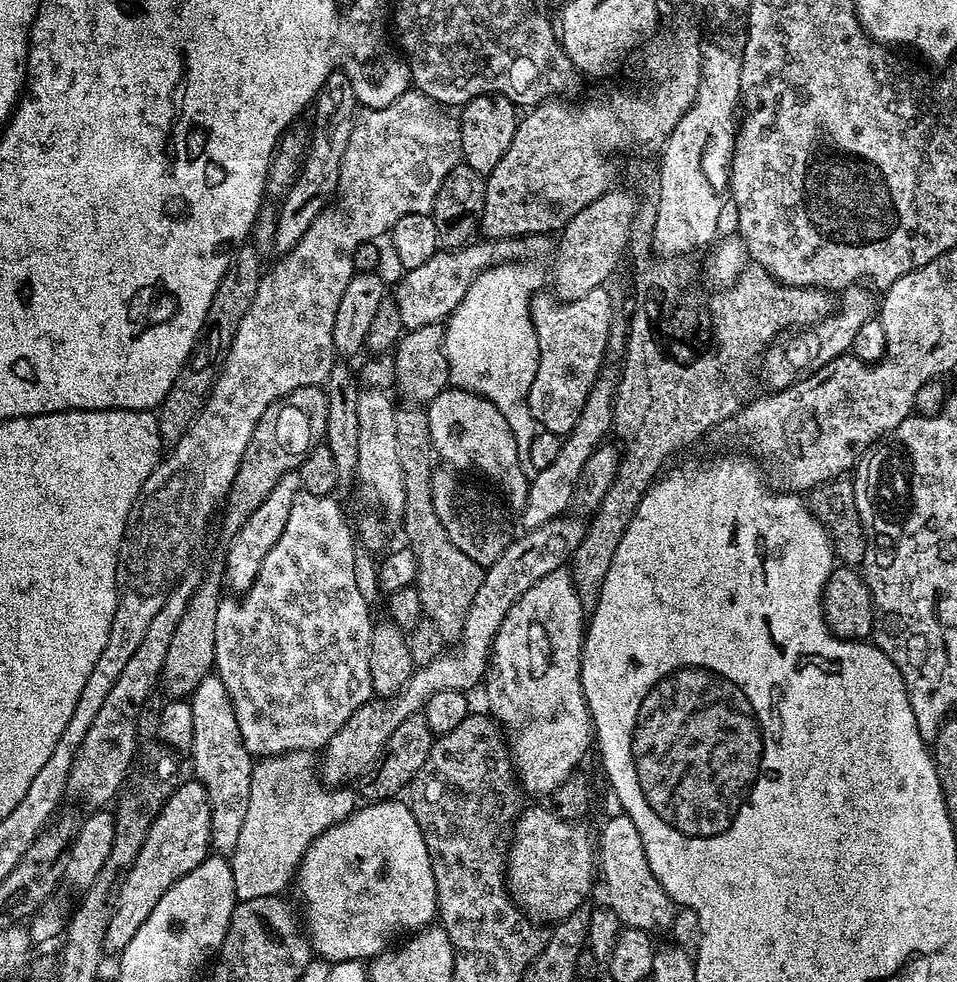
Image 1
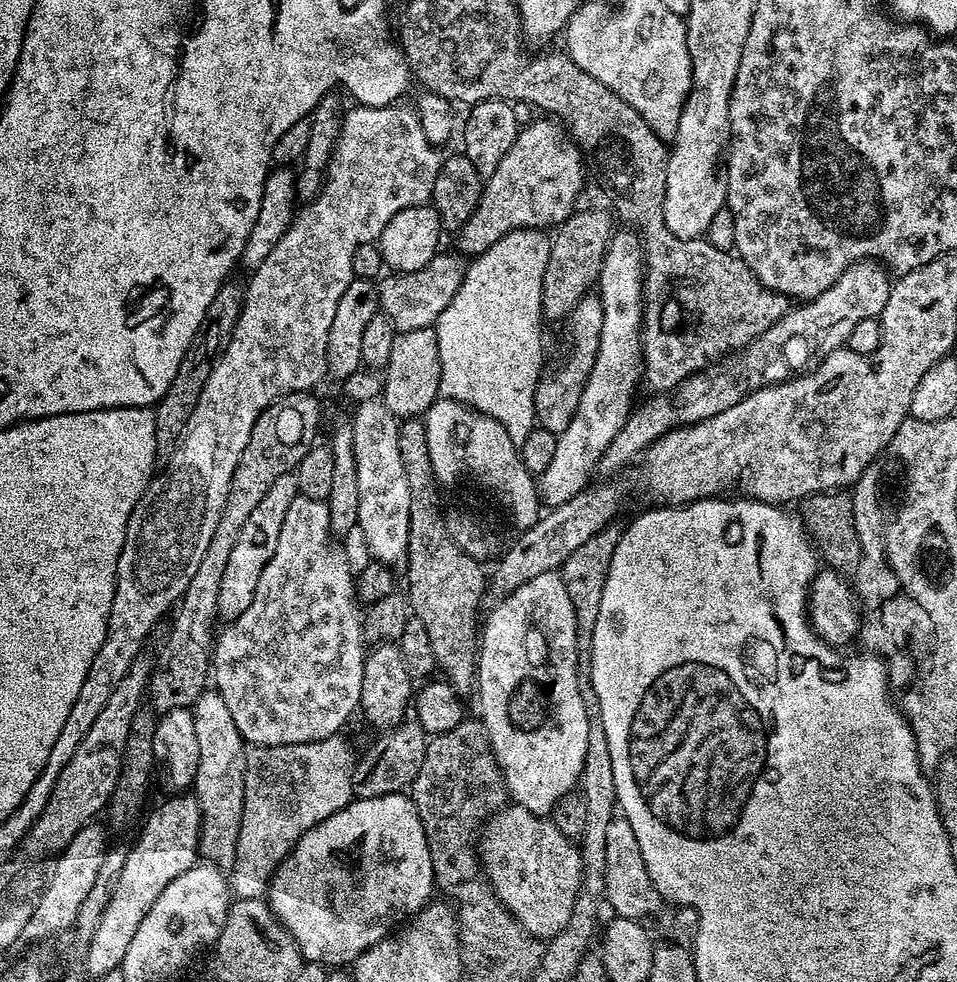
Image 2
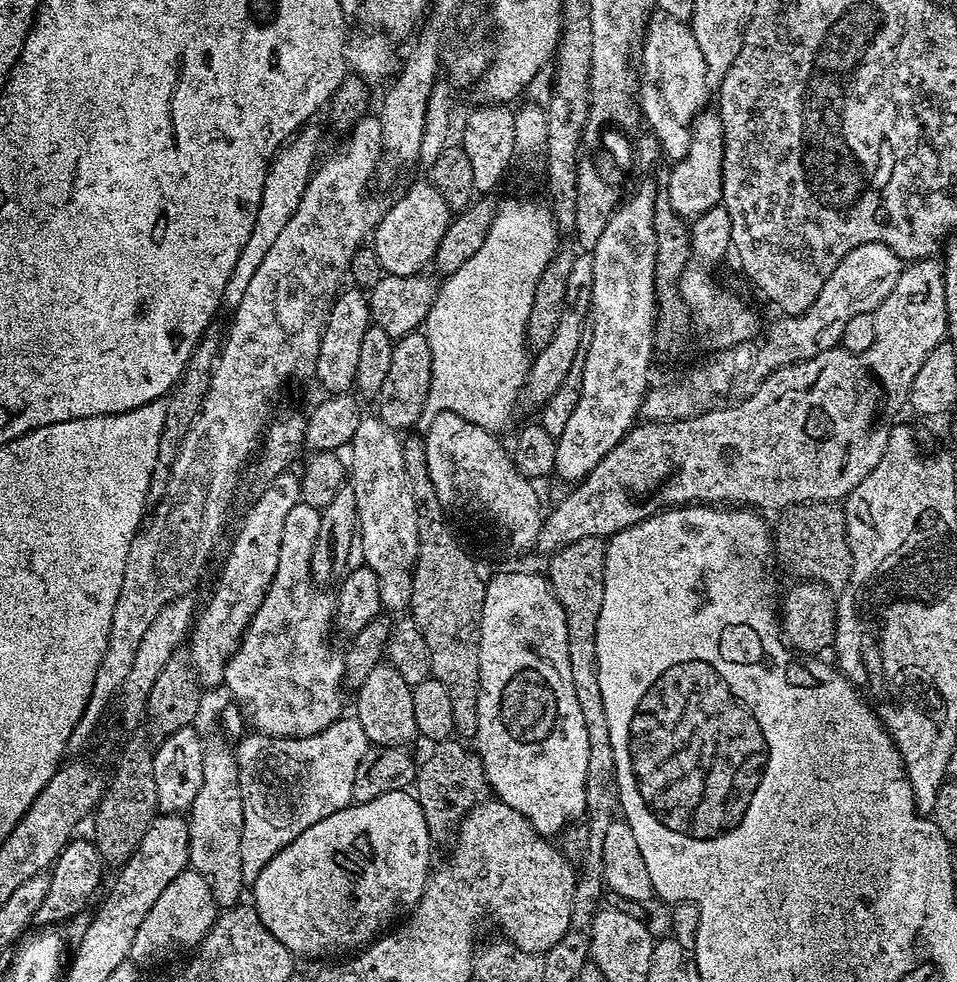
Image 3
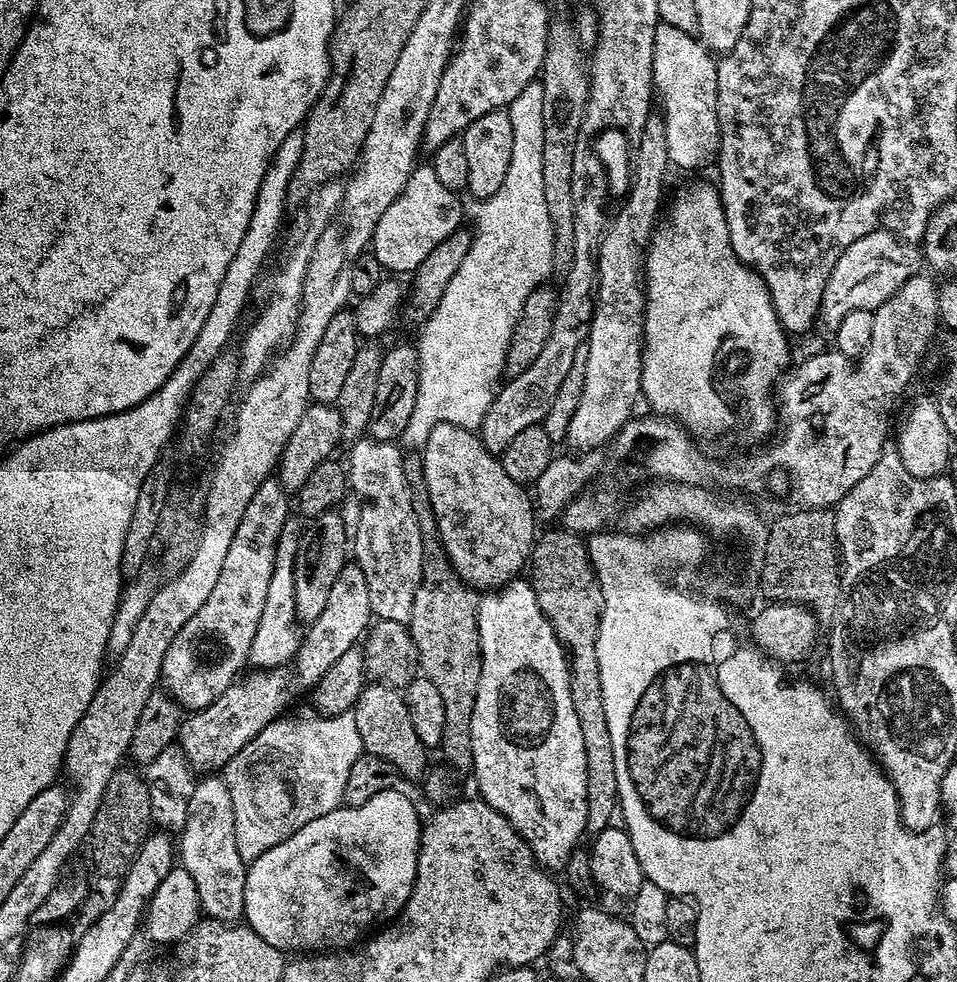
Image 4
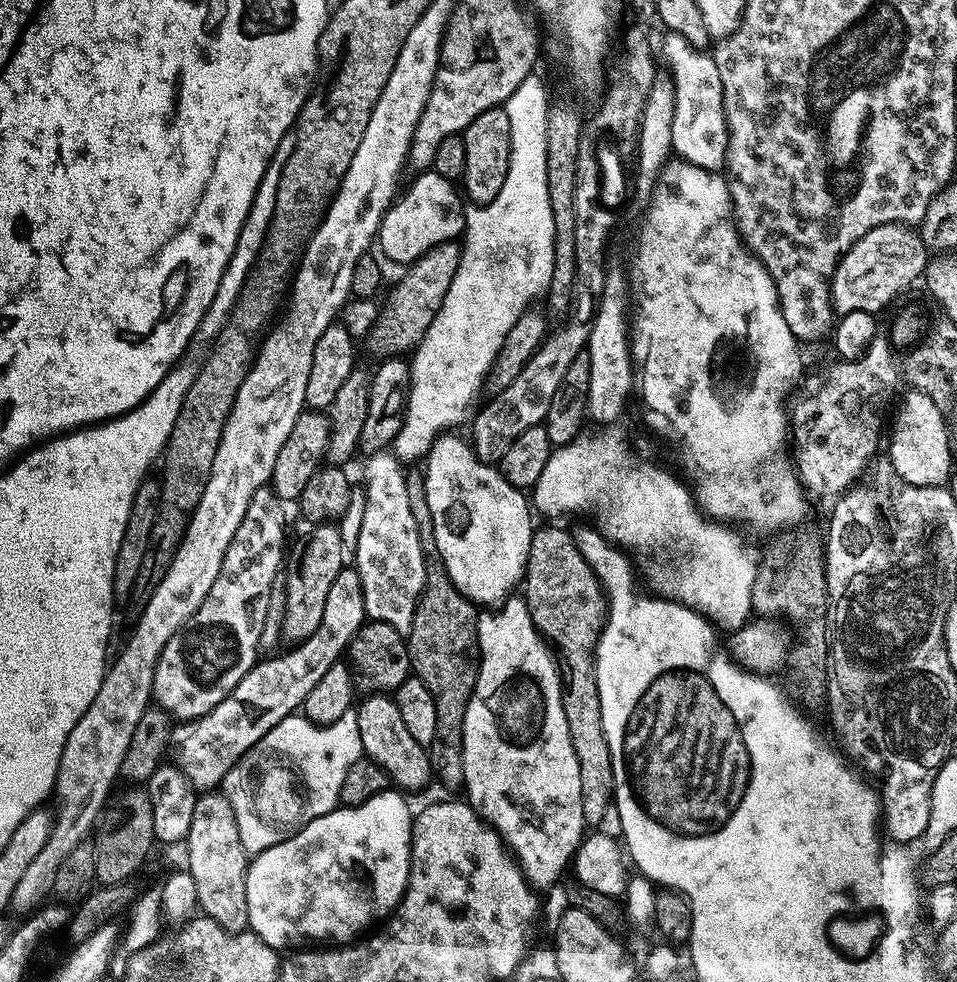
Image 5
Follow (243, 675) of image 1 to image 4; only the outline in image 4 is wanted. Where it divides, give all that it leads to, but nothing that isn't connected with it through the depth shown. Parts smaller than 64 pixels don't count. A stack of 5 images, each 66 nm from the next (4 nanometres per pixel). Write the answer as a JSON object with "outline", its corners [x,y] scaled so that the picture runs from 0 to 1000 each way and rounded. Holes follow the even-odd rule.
{"outline":[[[302,527],[295,536],[295,544],[288,557],[286,585],[282,585],[282,601],[278,601],[278,617],[274,620],[274,629],[270,629],[270,643],[265,646],[265,654],[261,658],[260,673],[269,681],[290,680],[301,675],[313,662],[316,653],[315,641],[309,641],[309,618],[307,617],[307,576],[309,565],[313,559],[316,534],[309,527]]]}

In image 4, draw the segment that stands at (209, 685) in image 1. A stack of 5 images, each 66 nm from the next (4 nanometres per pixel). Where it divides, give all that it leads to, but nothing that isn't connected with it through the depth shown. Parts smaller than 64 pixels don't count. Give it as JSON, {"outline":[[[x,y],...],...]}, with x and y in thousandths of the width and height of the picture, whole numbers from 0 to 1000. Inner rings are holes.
{"outline":[[[217,788],[205,795],[197,831],[186,851],[186,876],[199,894],[203,894],[203,902],[207,902],[214,934],[231,937],[233,941],[255,937],[257,877],[249,868],[245,849],[245,817],[240,817],[238,798],[229,789]]]}

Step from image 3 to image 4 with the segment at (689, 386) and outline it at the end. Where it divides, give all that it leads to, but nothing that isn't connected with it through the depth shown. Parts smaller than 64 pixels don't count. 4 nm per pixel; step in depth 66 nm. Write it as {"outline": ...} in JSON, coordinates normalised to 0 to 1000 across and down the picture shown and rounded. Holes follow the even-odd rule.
{"outline":[[[920,233],[905,238],[881,256],[879,263],[864,285],[860,296],[860,308],[856,327],[873,338],[882,322],[891,316],[914,317],[922,308],[929,305],[951,282],[958,280],[964,272],[962,254],[946,244],[931,233]]]}

